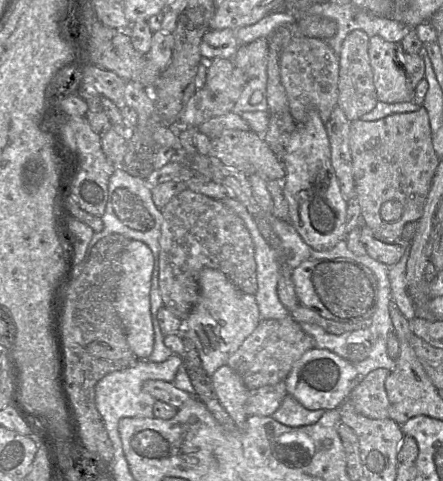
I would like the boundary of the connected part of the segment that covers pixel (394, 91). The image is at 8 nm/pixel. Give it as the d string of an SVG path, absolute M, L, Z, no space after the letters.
M379 36L369 38L368 55L378 101L384 103L411 102L413 91L408 88L402 64L396 60L396 43Z

